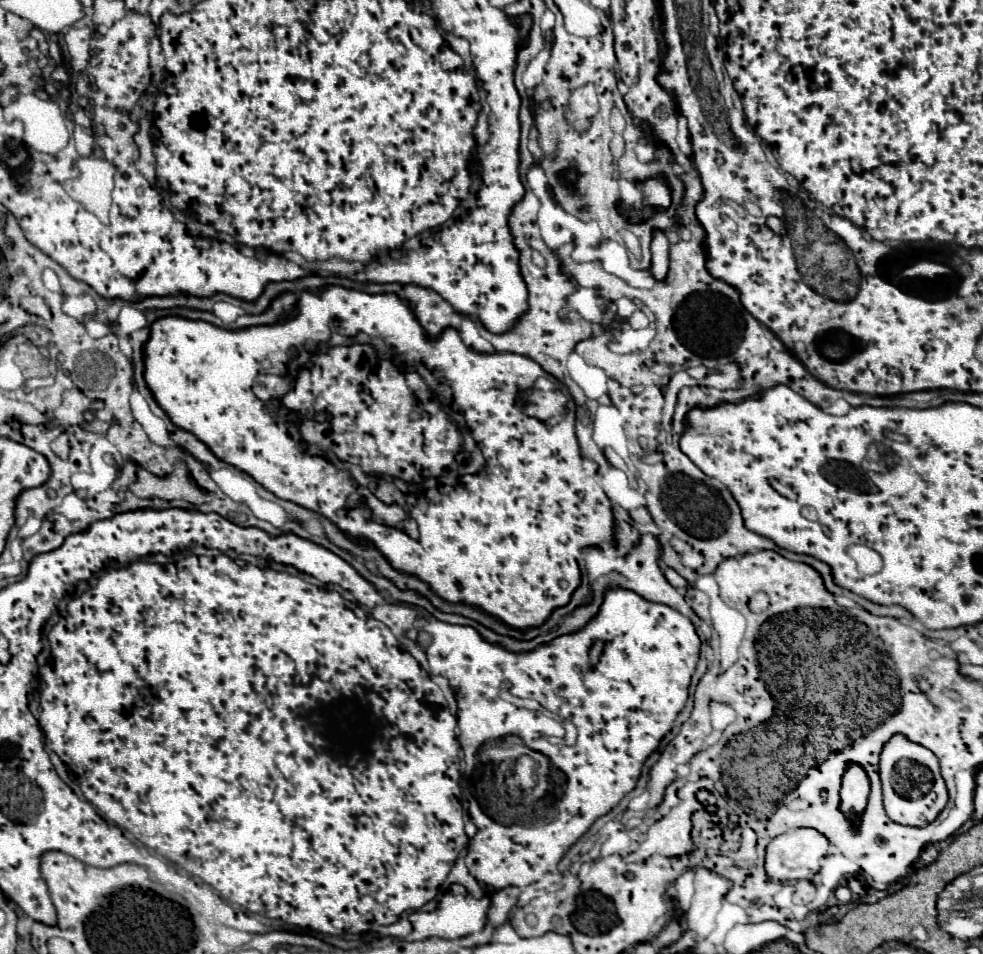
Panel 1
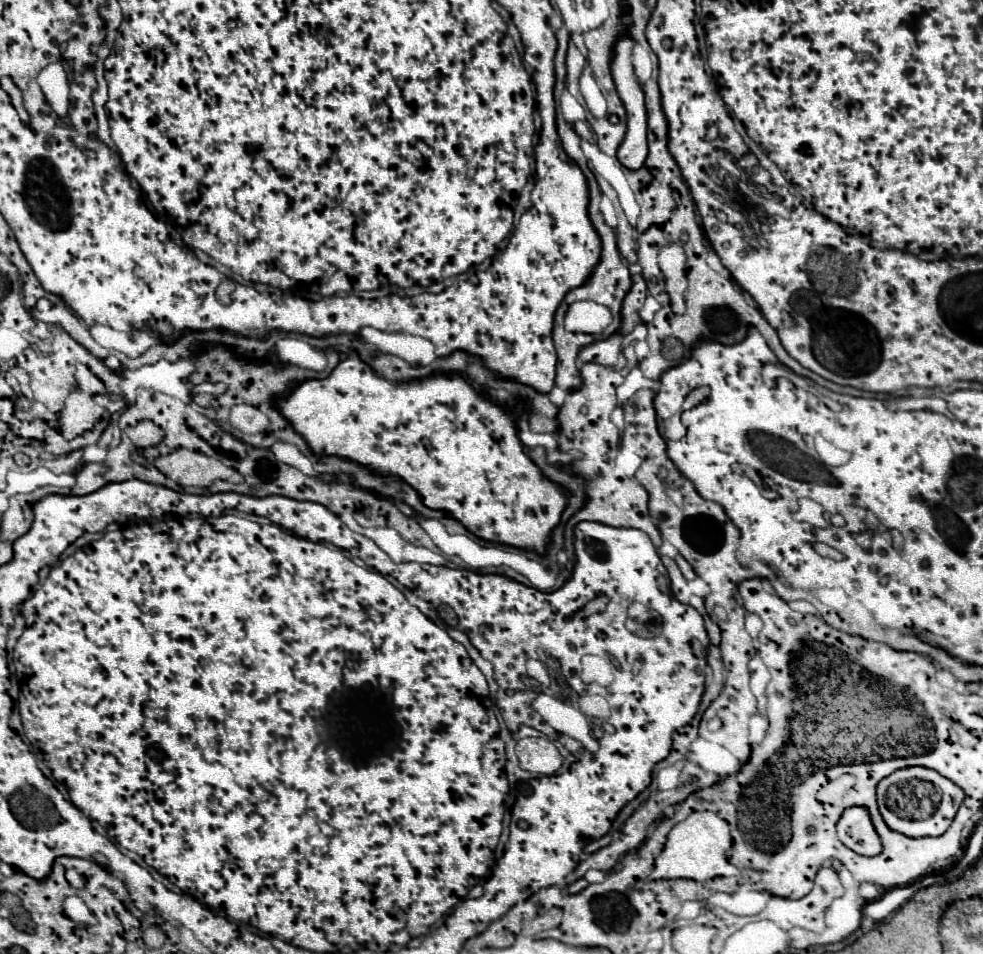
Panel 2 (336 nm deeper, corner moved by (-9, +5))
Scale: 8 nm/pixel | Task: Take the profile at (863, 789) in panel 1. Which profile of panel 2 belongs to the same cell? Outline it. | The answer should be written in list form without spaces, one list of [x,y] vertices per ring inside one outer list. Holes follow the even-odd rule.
[[[867,807],[845,809],[837,823],[837,837],[843,845],[859,855],[873,857],[881,853],[881,841],[869,819]]]

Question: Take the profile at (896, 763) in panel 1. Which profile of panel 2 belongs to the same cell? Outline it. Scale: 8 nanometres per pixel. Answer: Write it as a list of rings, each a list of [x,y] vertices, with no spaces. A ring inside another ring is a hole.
[[[903,767],[887,775],[877,785],[877,801],[885,823],[909,837],[937,837],[943,835],[963,801],[965,793],[953,781],[927,767]]]

